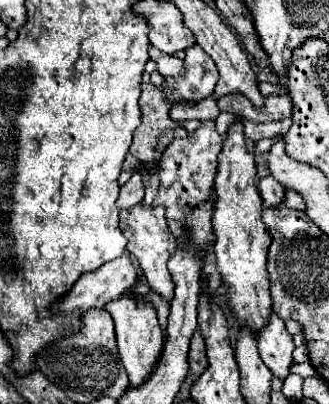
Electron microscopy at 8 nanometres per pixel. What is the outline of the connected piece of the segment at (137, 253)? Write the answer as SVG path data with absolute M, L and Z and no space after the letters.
M136 205L132 211L120 211L120 229L124 233L124 237L128 239L126 251L130 255L134 255L136 263L140 265L140 269L146 275L148 285L168 303L174 297L174 283L170 277L170 271L166 267L168 259L178 251L178 239L170 233L166 217L164 217L164 209L150 209L150 207L142 207Z

